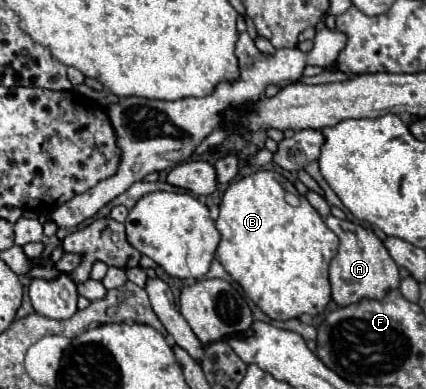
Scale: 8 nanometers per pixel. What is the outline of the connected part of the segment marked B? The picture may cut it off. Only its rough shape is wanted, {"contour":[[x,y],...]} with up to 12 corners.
{"contour":[[284,176],[220,202],[218,260],[272,320],[320,314],[338,236]]}

